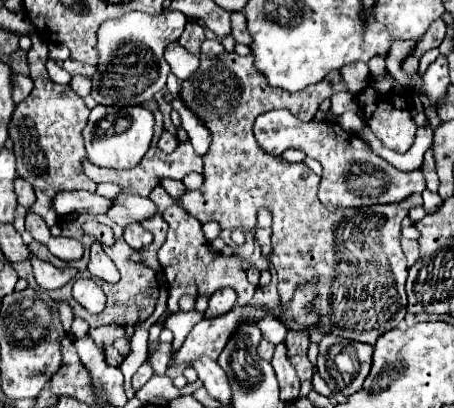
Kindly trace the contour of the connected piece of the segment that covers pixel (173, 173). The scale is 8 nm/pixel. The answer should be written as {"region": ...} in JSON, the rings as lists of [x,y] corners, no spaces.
{"region":[[[181,143],[177,147],[177,151],[173,151],[171,155],[163,153],[159,147],[151,147],[149,153],[147,153],[147,163],[143,163],[143,167],[135,167],[135,169],[107,169],[107,167],[97,167],[93,165],[91,161],[83,161],[83,173],[95,181],[95,183],[117,183],[125,193],[131,193],[131,195],[141,195],[141,197],[147,197],[151,193],[151,187],[157,187],[161,185],[163,179],[183,179],[187,173],[203,173],[203,161],[201,157],[195,155],[191,143]]]}

